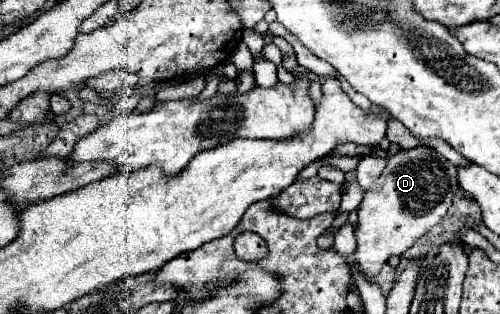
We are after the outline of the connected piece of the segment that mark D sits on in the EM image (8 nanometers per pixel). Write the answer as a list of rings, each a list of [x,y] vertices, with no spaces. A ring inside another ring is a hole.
[[[416,147],[392,155],[372,191],[364,193],[358,205],[356,251],[350,255],[350,265],[356,265],[368,279],[376,277],[390,257],[410,249],[448,213],[456,189],[456,167],[434,149]]]

